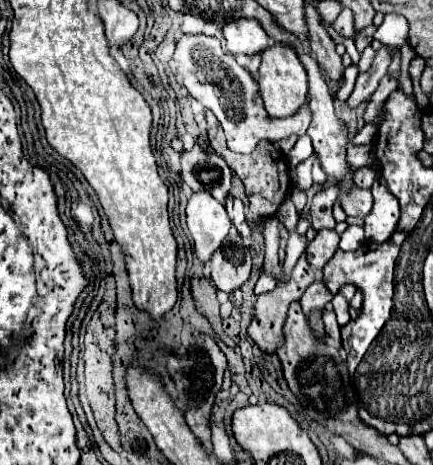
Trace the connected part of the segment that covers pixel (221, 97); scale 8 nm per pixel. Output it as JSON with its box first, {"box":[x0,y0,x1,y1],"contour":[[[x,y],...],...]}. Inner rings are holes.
{"box":[173,35,311,153],"contour":[[[183,35],[177,41],[175,53],[173,53],[177,75],[181,77],[185,89],[193,99],[197,99],[205,109],[213,111],[213,115],[219,119],[225,135],[227,135],[227,147],[235,153],[251,153],[259,139],[285,139],[291,135],[305,135],[311,113],[307,107],[299,109],[295,117],[287,119],[275,119],[269,121],[267,113],[263,109],[263,101],[259,101],[259,85],[253,81],[247,69],[243,69],[235,57],[227,51],[223,51],[221,41],[217,37],[209,35]]]}

